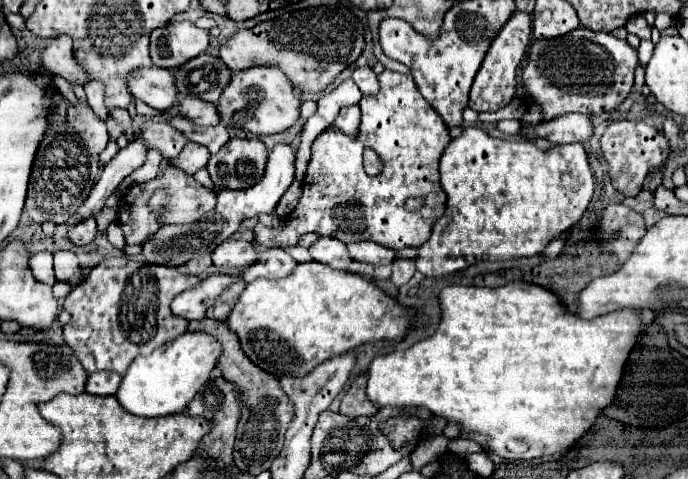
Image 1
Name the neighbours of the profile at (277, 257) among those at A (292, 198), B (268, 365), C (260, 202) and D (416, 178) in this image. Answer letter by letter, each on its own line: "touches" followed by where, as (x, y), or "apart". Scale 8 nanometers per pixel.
A: apart
B: touches (275, 279)
C: apart
D: touches (275, 247)

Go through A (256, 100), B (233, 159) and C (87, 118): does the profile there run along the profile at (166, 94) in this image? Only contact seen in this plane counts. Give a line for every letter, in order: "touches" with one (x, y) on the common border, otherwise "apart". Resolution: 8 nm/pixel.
A: apart
B: apart
C: apart

